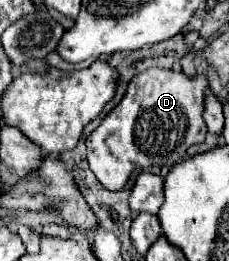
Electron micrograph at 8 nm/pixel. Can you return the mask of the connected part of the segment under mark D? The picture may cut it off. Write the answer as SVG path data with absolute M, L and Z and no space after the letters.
M148 68L136 74L124 98L116 108L108 112L102 124L86 138L88 164L100 184L108 190L122 190L134 170L136 160L182 160L186 150L194 144L202 144L208 128L202 118L204 100L208 90L208 78L186 76L184 72L166 68Z

